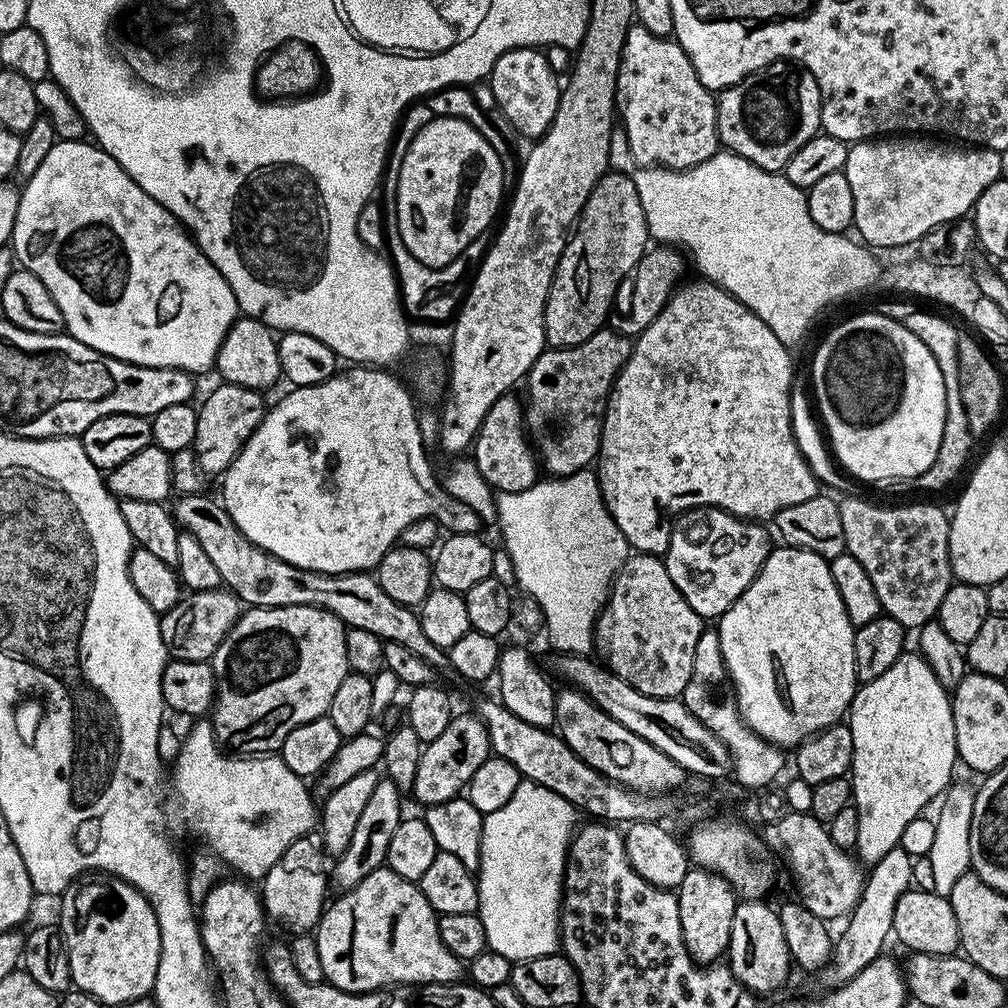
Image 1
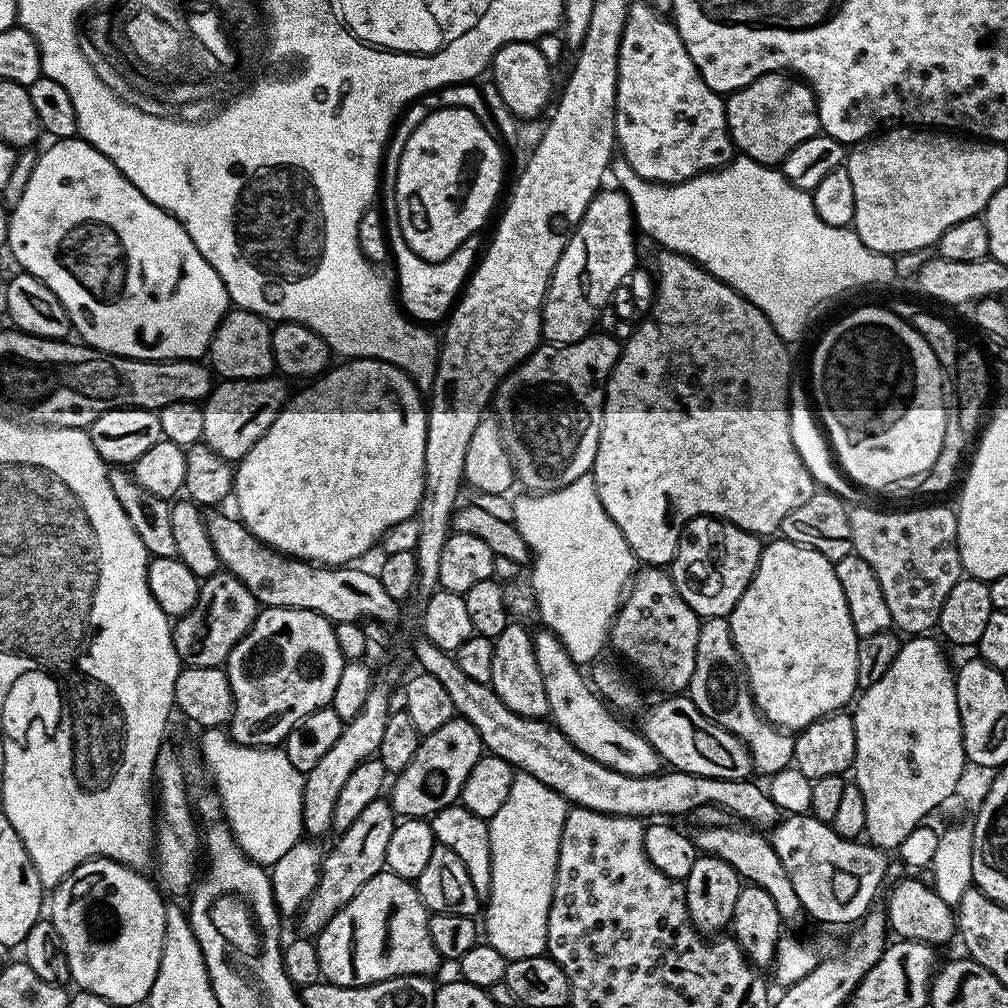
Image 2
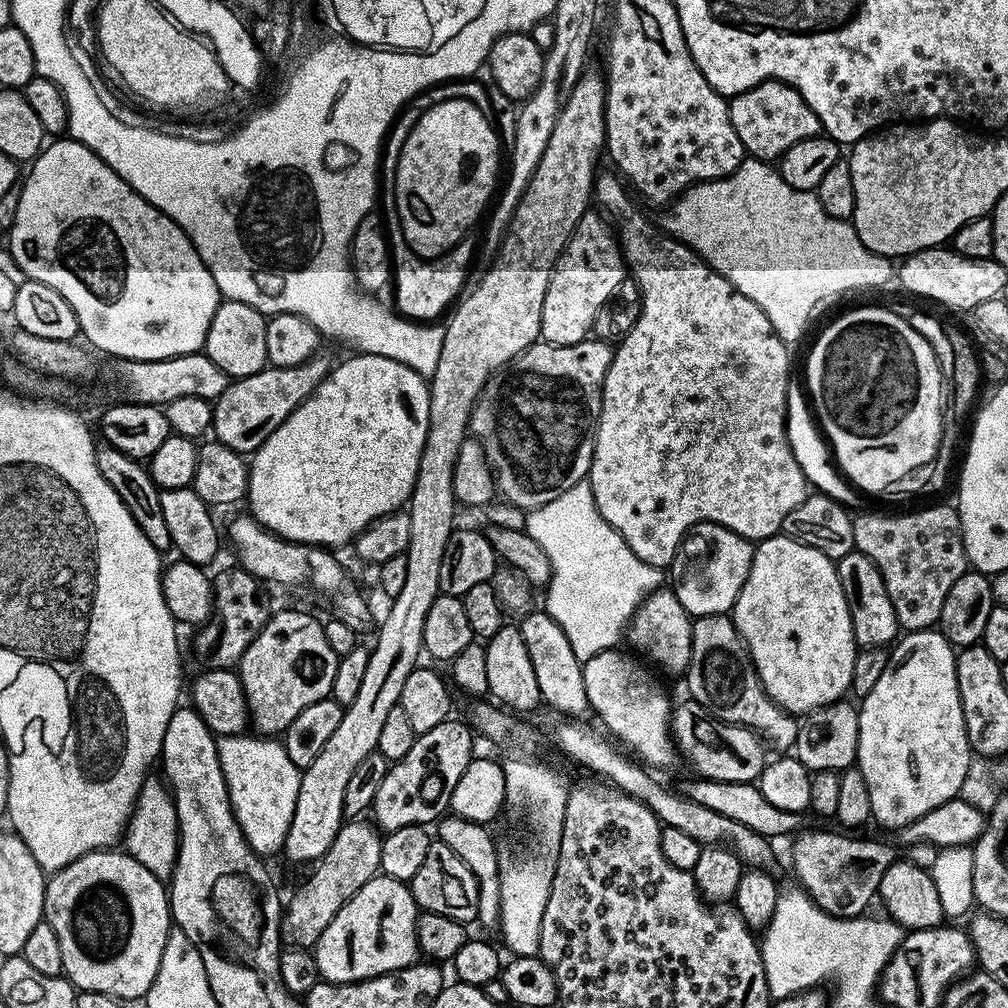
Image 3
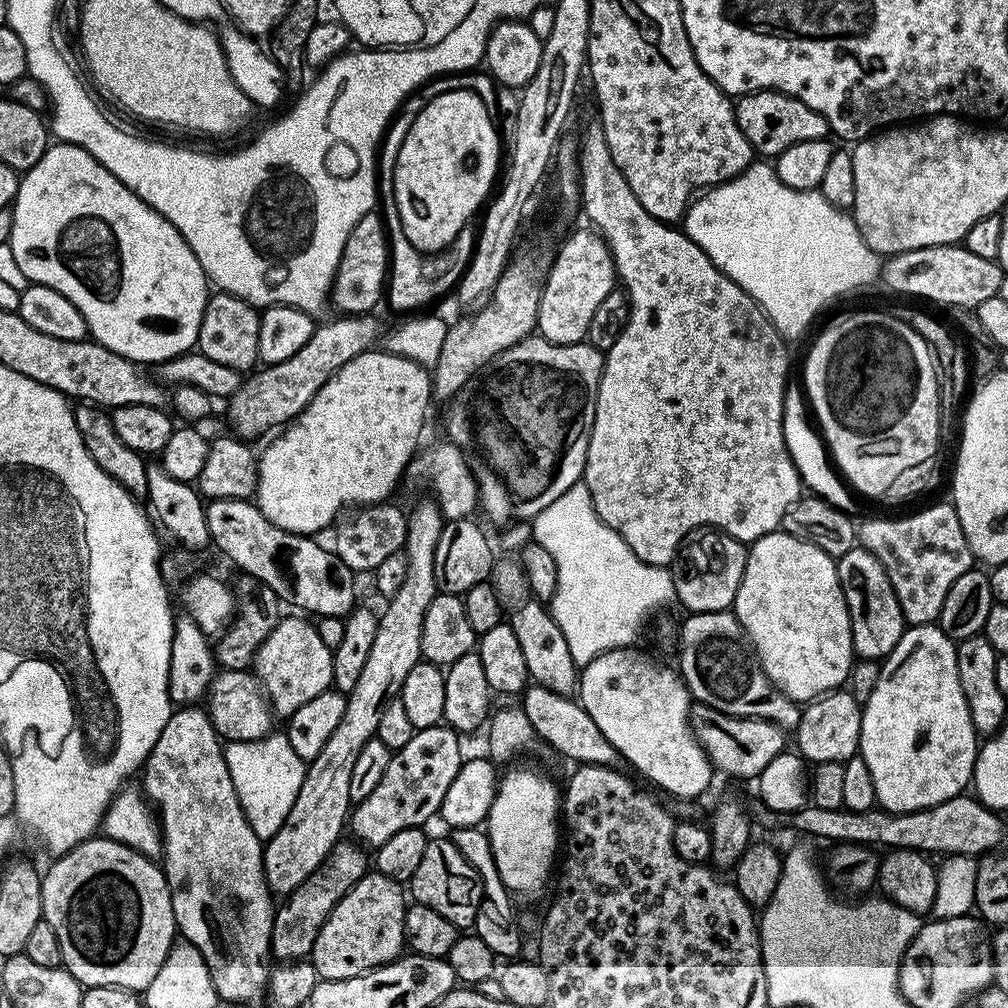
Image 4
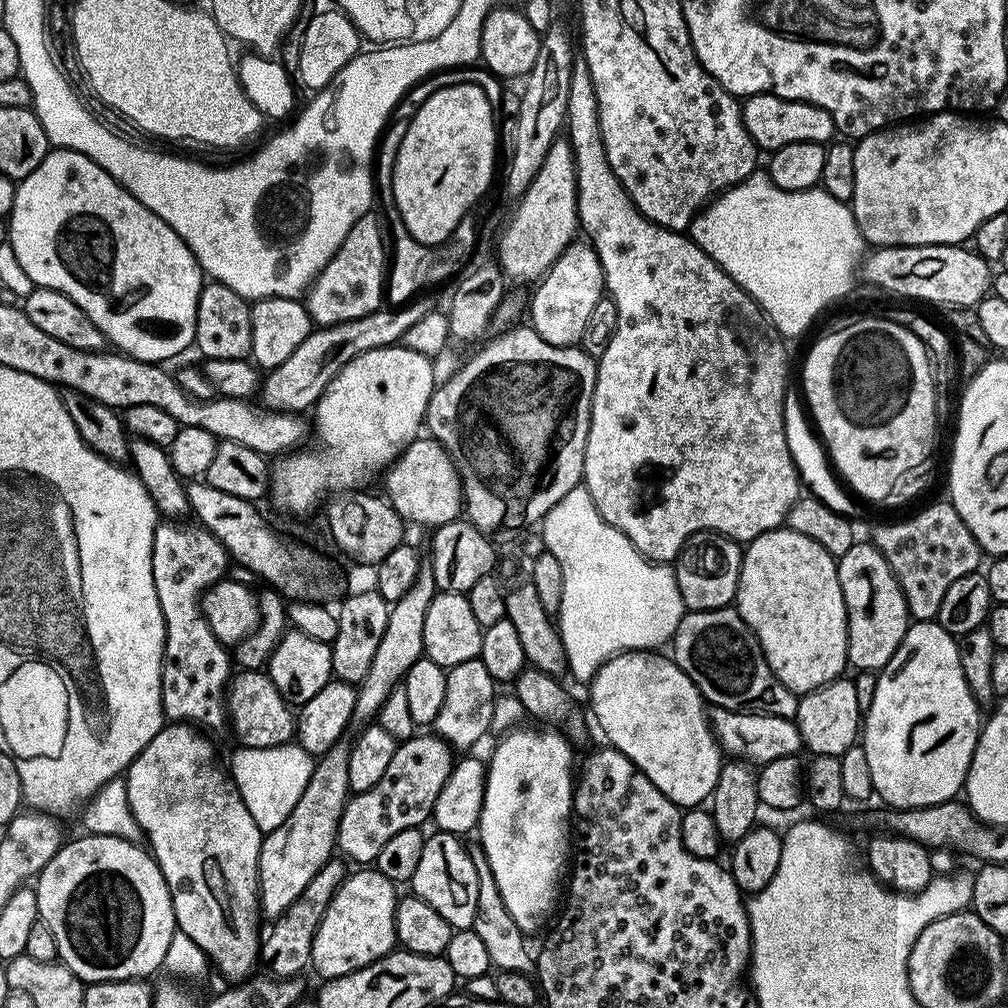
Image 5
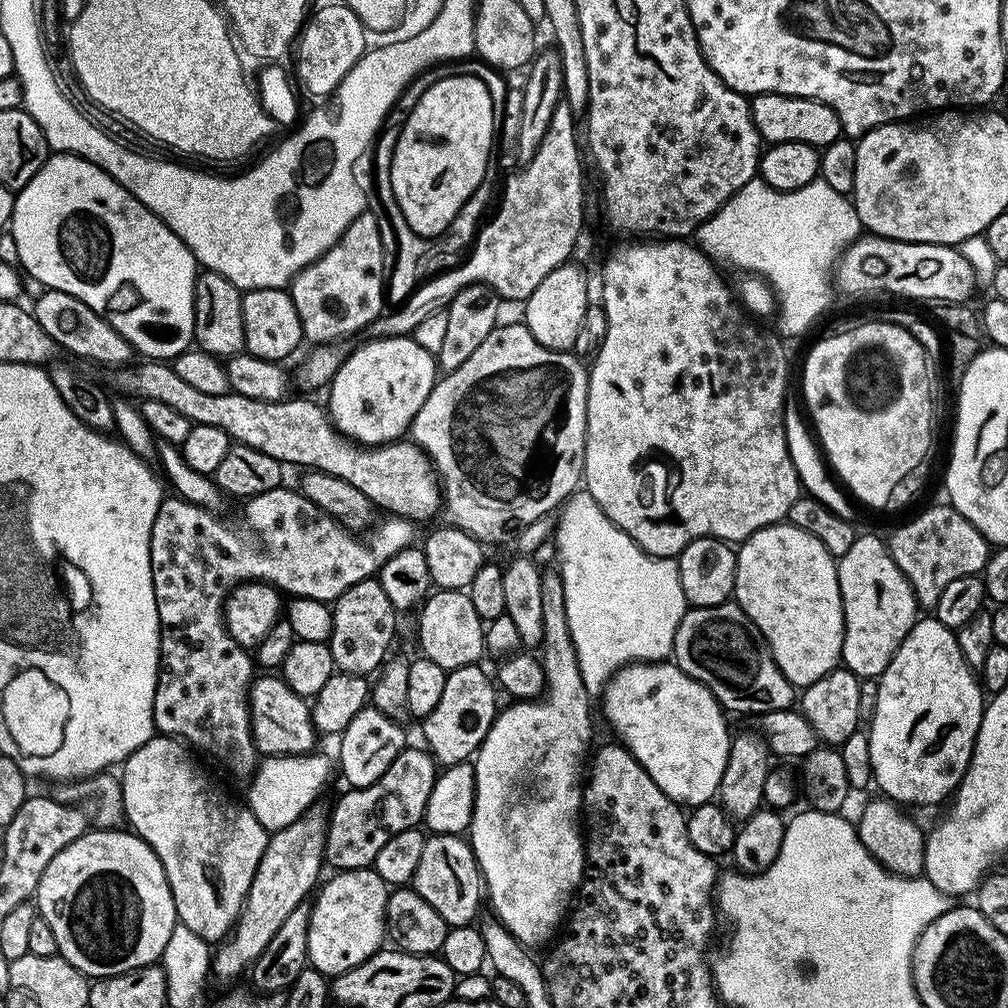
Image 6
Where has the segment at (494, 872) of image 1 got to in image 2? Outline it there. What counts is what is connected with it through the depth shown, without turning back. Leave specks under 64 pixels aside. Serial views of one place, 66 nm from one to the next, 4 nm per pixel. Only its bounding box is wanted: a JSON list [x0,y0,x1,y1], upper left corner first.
[482,772,569,960]

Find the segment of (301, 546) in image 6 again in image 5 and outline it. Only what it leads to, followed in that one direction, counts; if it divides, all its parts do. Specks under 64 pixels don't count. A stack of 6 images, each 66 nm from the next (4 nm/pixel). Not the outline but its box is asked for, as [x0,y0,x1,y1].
[152,518,234,730]

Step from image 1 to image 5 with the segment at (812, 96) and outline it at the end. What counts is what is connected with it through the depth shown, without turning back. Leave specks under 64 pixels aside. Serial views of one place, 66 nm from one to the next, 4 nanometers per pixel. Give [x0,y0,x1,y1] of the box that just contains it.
[740,92,837,154]

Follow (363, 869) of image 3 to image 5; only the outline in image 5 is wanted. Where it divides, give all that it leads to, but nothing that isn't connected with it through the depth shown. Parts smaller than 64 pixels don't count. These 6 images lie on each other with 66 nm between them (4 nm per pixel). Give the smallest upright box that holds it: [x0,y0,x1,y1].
[259,858,346,980]

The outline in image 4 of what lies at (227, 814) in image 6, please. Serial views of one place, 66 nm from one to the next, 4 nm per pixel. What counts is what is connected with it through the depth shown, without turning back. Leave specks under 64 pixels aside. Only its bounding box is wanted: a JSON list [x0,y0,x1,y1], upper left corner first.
[142,706,274,1004]

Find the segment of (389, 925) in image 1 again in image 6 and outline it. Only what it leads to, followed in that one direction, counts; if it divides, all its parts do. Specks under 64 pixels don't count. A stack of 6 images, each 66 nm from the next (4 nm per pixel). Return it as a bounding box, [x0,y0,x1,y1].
[308,866,390,978]

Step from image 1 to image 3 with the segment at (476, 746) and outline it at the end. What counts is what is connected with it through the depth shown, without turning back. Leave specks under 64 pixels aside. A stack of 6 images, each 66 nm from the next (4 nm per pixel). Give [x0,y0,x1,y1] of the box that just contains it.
[370,718,474,833]

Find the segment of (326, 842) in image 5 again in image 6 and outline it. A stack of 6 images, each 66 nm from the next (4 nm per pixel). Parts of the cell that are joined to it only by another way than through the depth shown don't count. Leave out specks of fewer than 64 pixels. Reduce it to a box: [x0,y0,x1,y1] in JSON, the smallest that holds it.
[210,802,330,980]

